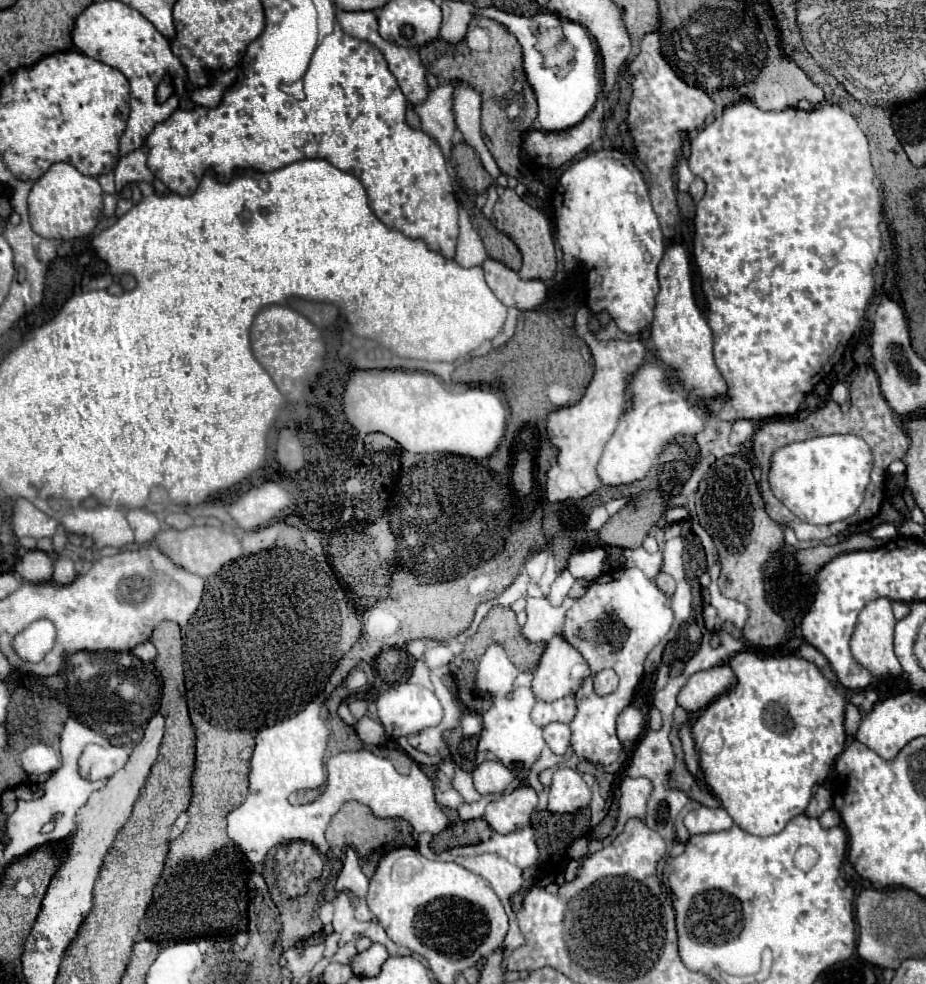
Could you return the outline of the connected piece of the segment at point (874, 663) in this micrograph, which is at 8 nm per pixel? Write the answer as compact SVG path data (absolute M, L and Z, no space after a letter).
M877 598L877 600L869 602L857 618L857 626L855 626L855 632L853 632L851 642L849 642L851 654L875 678L881 678L887 674L901 674L901 664L893 652L893 626L895 626L895 616L891 612L889 598Z

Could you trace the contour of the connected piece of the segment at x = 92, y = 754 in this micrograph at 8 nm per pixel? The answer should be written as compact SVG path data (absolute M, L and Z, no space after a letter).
M89 744L81 758L79 758L79 770L81 778L85 780L107 780L111 774L115 774L129 758L129 748L125 746L97 746Z

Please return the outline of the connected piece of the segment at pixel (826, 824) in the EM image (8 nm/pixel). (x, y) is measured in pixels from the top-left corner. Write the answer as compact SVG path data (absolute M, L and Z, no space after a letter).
M829 808L829 810L825 810L825 814L819 818L819 822L821 822L823 828L833 828L833 826L839 826L839 824L841 824L841 816L837 814L835 808Z

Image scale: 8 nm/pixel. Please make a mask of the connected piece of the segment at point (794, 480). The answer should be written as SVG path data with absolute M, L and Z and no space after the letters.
M851 434L821 436L815 438L813 444L805 440L783 446L773 454L771 472L769 472L769 484L777 500L781 500L795 516L799 516L803 522L809 524L833 524L855 514L865 496L867 482L869 482L869 446L861 438Z

